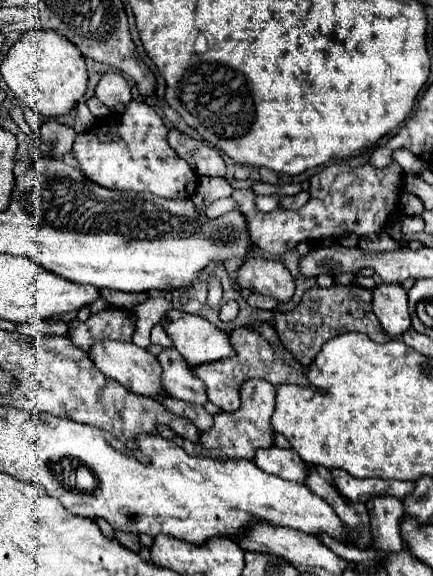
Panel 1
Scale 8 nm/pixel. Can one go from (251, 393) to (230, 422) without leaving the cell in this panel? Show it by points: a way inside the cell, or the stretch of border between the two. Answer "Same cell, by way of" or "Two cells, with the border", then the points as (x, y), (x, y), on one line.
Same cell, by way of (236, 418)

